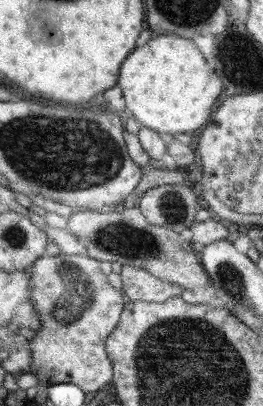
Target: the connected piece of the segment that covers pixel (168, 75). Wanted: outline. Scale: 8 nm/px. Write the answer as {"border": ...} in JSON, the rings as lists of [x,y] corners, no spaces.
{"border":[[[175,35],[151,39],[145,47],[135,49],[131,59],[123,63],[119,87],[123,90],[126,108],[137,122],[157,133],[172,136],[175,133],[196,135],[197,129],[209,121],[213,113],[211,107],[223,91],[221,79],[215,71],[209,71],[195,43]]]}

